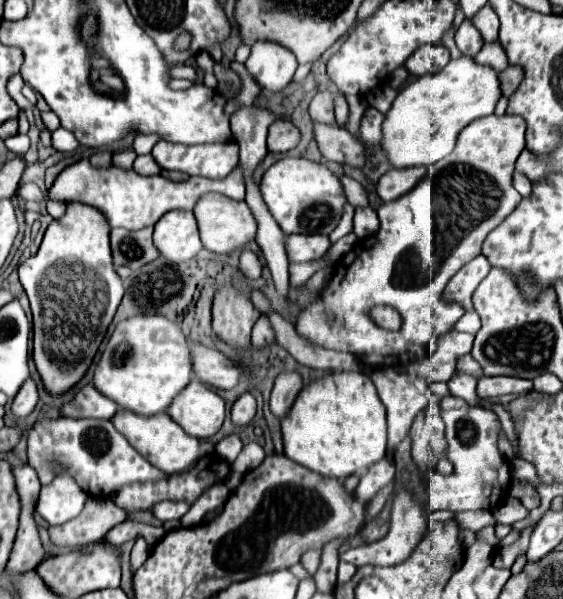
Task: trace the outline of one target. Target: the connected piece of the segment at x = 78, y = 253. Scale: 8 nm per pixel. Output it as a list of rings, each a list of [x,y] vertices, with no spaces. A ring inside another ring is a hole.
[[[68,204],[66,216],[48,226],[40,250],[18,268],[34,314],[32,358],[52,396],[66,394],[84,378],[124,296],[122,280],[112,266],[108,234],[110,228],[96,208]]]

